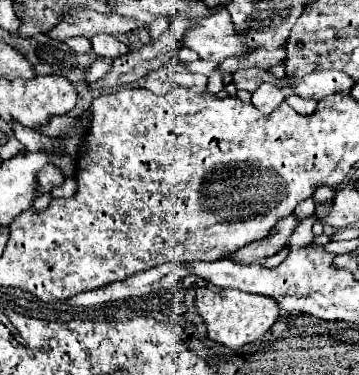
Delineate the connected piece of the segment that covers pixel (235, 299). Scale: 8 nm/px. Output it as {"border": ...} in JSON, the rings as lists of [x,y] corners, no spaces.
{"border":[[[196,287],[196,309],[202,321],[206,323],[206,337],[220,345],[226,345],[232,351],[258,341],[278,319],[278,303],[264,295],[250,295],[238,289],[218,289]]]}

